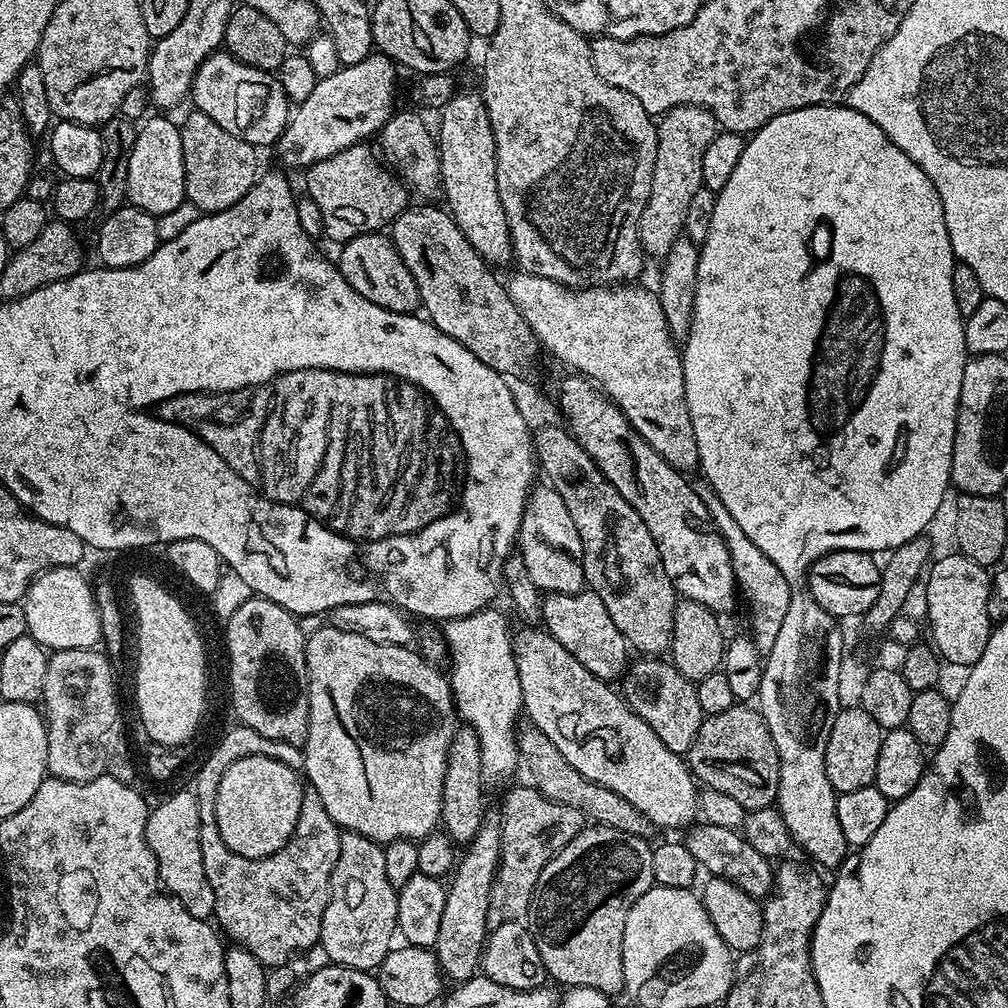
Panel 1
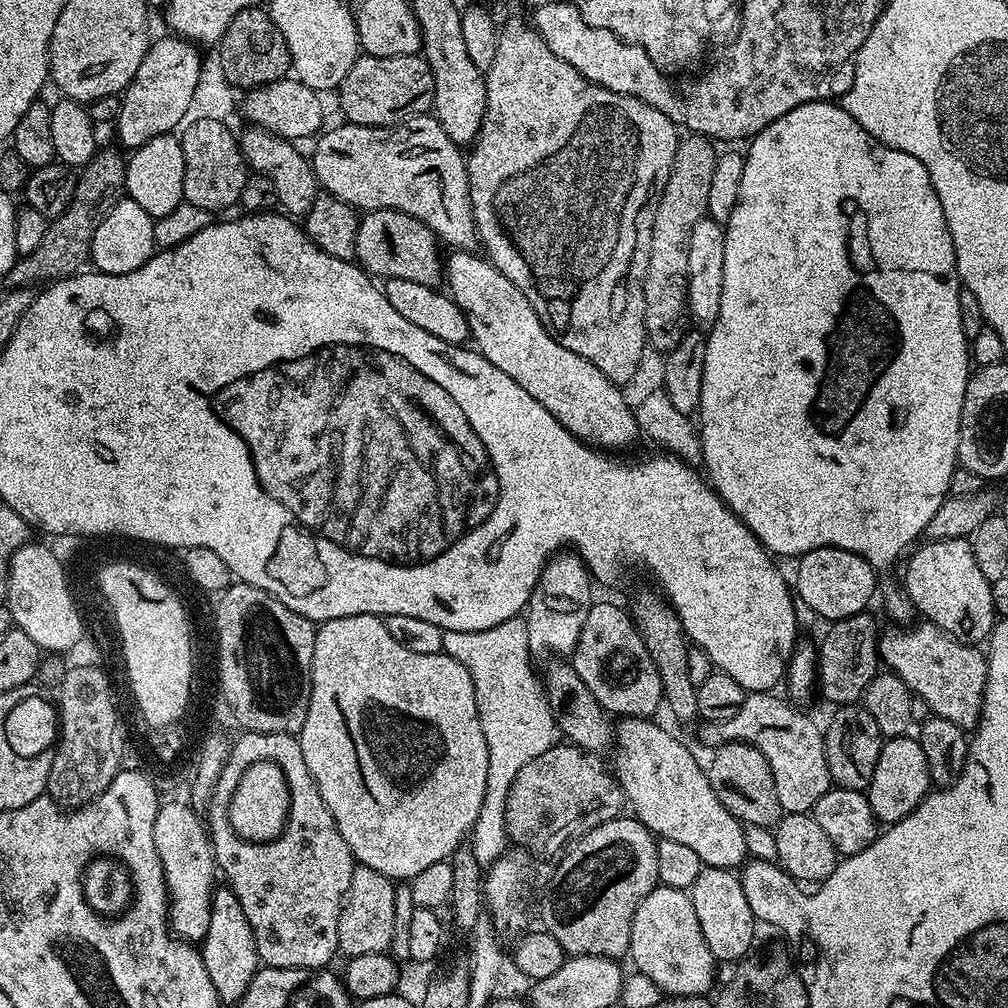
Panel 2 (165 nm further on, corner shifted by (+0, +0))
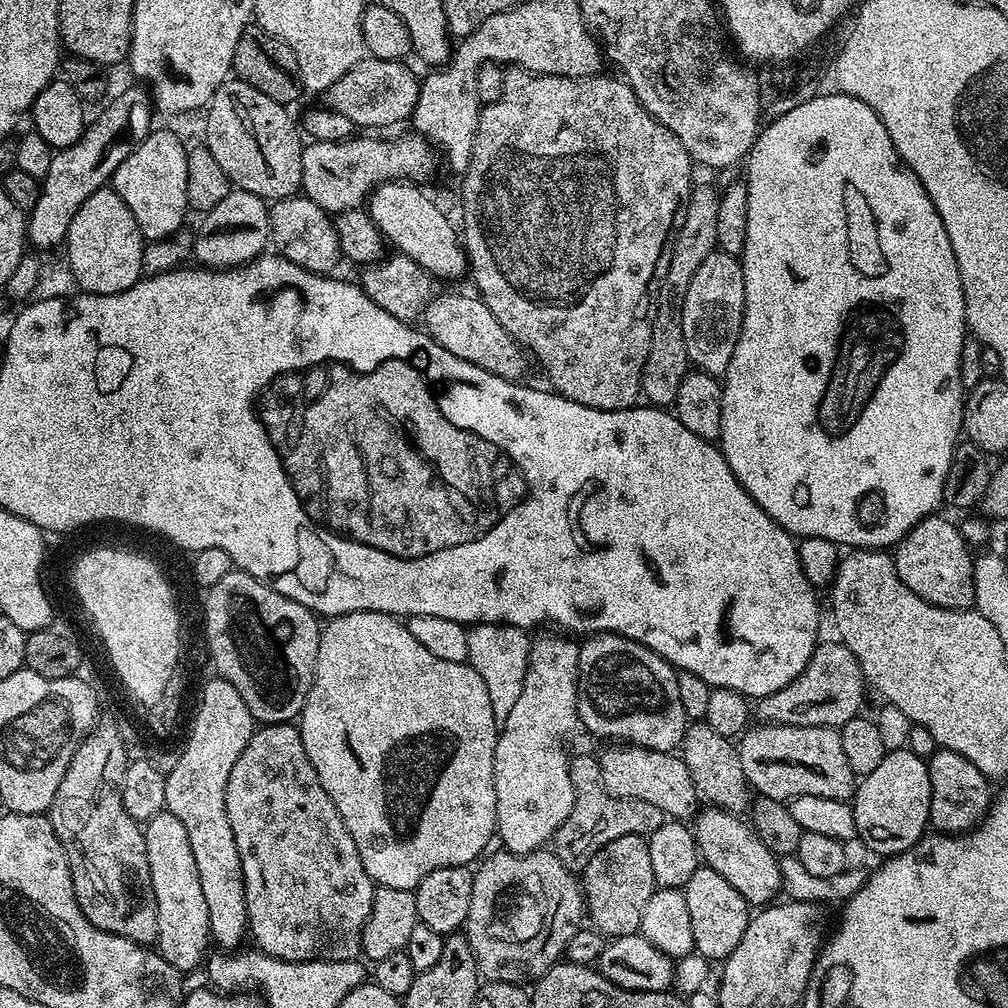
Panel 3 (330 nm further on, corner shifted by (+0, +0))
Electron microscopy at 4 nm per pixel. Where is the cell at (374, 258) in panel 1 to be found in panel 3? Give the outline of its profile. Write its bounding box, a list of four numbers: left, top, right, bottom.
[422,292,529,381]

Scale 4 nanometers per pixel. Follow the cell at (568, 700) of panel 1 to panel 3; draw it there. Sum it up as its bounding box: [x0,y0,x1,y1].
[694,806,781,906]

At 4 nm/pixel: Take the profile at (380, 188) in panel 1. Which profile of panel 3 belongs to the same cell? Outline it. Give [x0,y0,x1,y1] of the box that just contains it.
[268,194,341,274]

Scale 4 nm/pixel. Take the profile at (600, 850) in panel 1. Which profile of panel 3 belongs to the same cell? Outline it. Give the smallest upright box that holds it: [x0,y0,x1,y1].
[582,836,658,938]

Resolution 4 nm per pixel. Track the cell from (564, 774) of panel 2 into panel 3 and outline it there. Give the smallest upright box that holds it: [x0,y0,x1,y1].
[554,755,666,866]

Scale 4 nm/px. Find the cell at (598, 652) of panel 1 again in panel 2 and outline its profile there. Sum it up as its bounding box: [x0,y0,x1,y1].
[570,603,664,718]

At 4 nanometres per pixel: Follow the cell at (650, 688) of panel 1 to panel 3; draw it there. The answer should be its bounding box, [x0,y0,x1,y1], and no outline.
[738,723,858,802]

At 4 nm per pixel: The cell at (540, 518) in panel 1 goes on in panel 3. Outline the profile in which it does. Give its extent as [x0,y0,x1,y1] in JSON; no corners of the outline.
[494,634,580,856]

